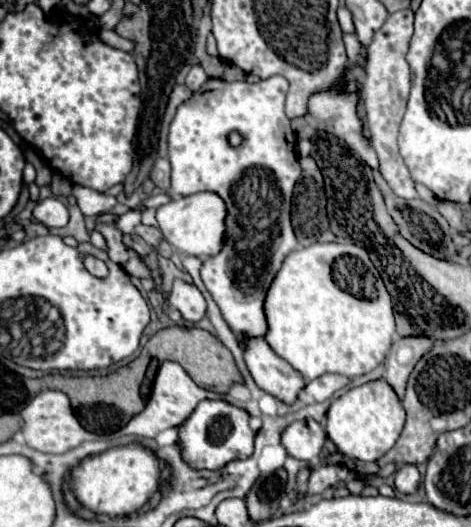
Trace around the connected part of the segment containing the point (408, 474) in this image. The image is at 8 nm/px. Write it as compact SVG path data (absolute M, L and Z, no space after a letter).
M402 465L394 473L394 487L396 487L396 491L400 491L404 495L414 495L418 491L420 483L422 483L422 479L420 479L416 465Z

